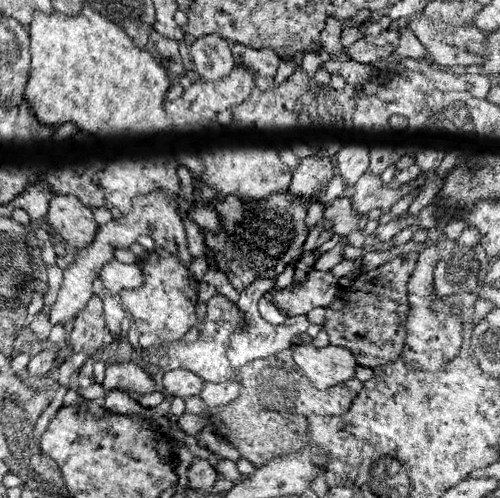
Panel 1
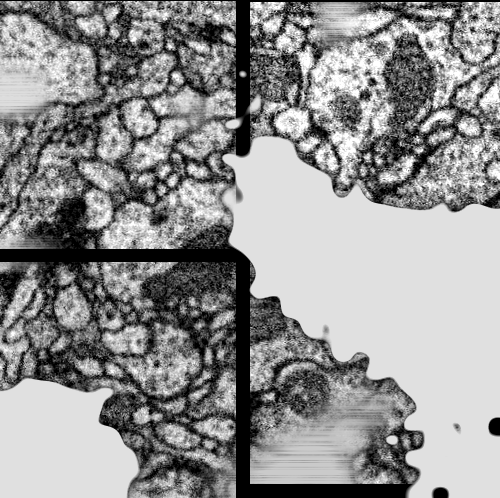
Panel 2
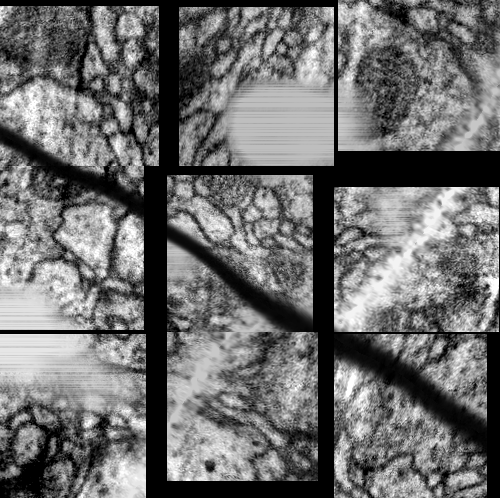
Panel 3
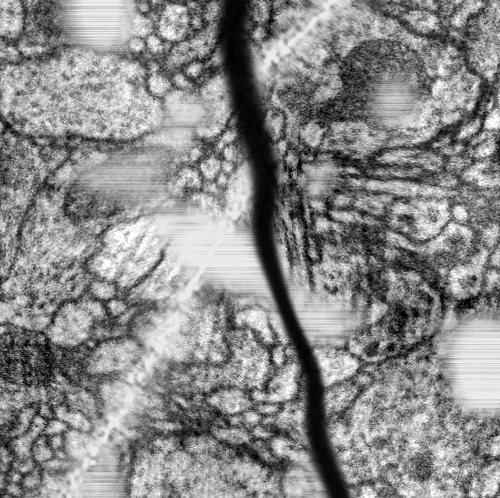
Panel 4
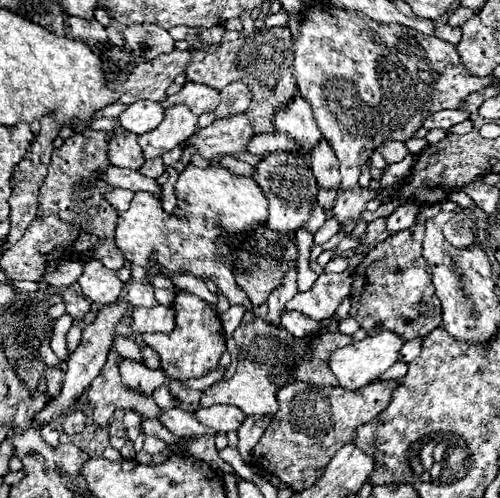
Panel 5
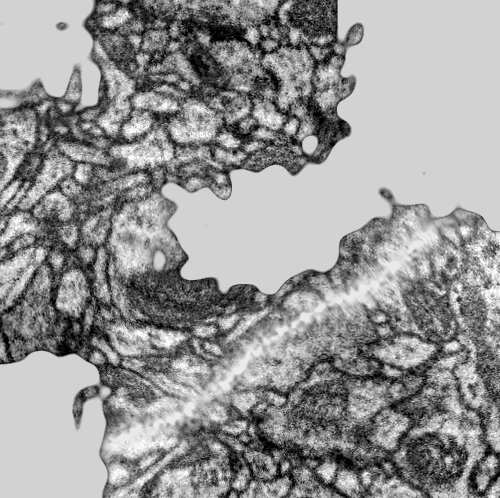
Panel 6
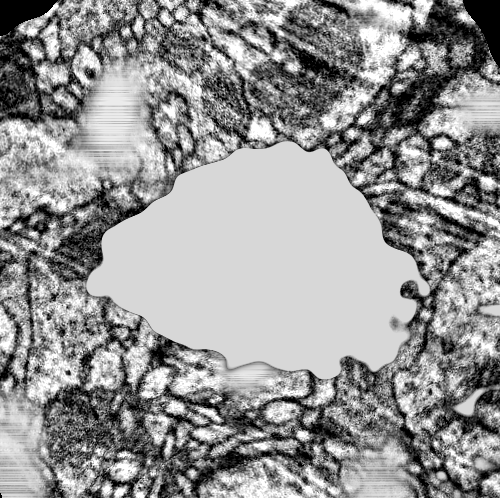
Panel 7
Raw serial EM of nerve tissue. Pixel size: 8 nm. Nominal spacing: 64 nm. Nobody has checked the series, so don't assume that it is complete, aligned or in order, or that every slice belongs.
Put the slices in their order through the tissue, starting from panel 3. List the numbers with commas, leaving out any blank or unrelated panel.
3, 4, 7, 1, 5, 2, 6

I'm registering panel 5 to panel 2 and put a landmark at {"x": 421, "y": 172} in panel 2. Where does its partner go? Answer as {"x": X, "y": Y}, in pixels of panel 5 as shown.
{"x": 414, "y": 163}

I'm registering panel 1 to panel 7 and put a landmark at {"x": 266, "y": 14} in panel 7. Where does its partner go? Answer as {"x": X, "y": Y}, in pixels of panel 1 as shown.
{"x": 415, "y": 105}

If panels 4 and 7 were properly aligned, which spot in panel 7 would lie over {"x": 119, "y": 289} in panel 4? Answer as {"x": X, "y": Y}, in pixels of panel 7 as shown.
{"x": 130, "y": 330}

